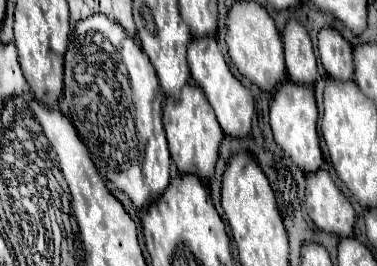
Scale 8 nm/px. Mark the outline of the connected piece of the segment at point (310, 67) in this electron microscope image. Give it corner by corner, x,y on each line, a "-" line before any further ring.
292,18
286,24
286,28
282,32
282,42
284,42
288,78
292,82
312,86
318,78
316,56
314,56
314,48
312,48
306,28
296,18

